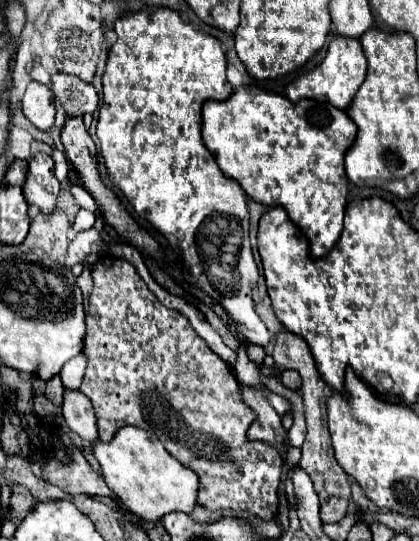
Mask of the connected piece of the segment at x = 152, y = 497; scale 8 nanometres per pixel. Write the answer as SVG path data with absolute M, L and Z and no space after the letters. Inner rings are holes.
M125 426L115 432L111 442L95 442L93 456L97 458L107 486L119 496L123 506L133 514L157 522L169 512L189 514L197 504L199 478L187 466L179 464L165 448L159 438L147 430Z

